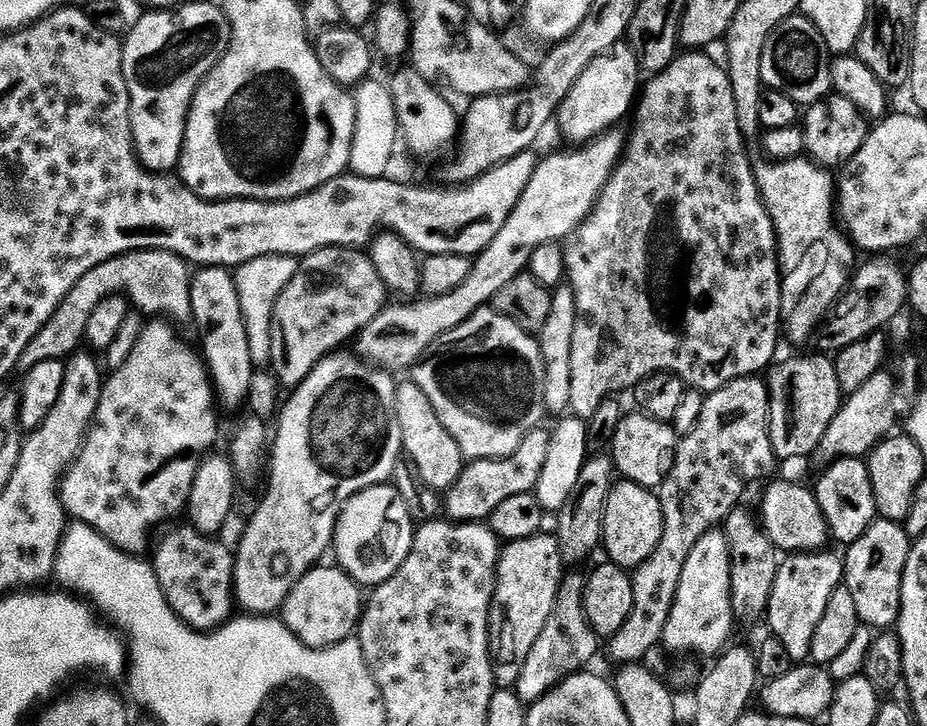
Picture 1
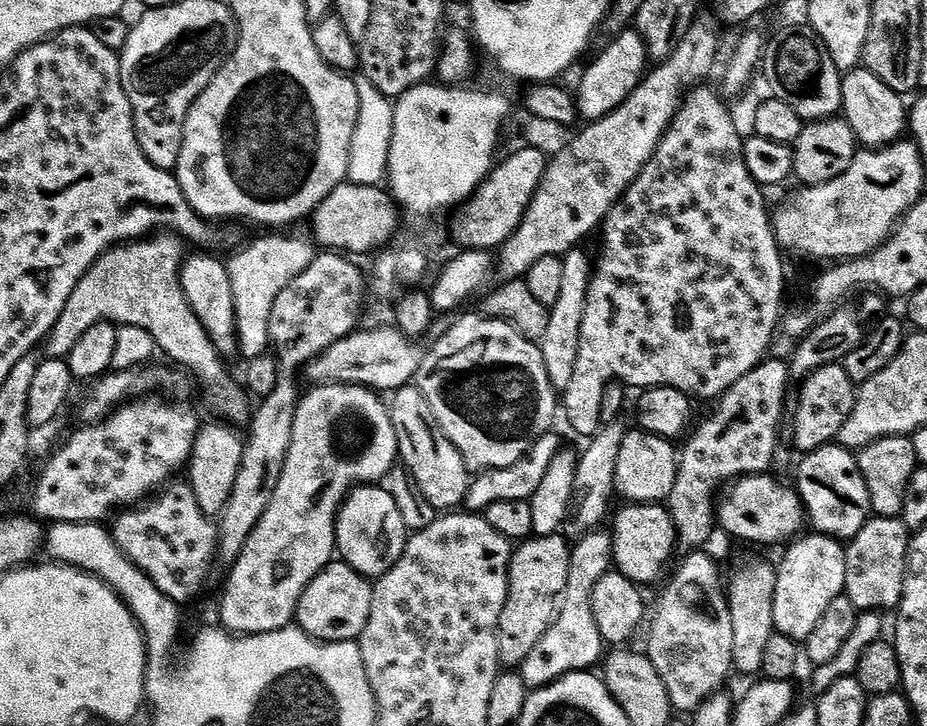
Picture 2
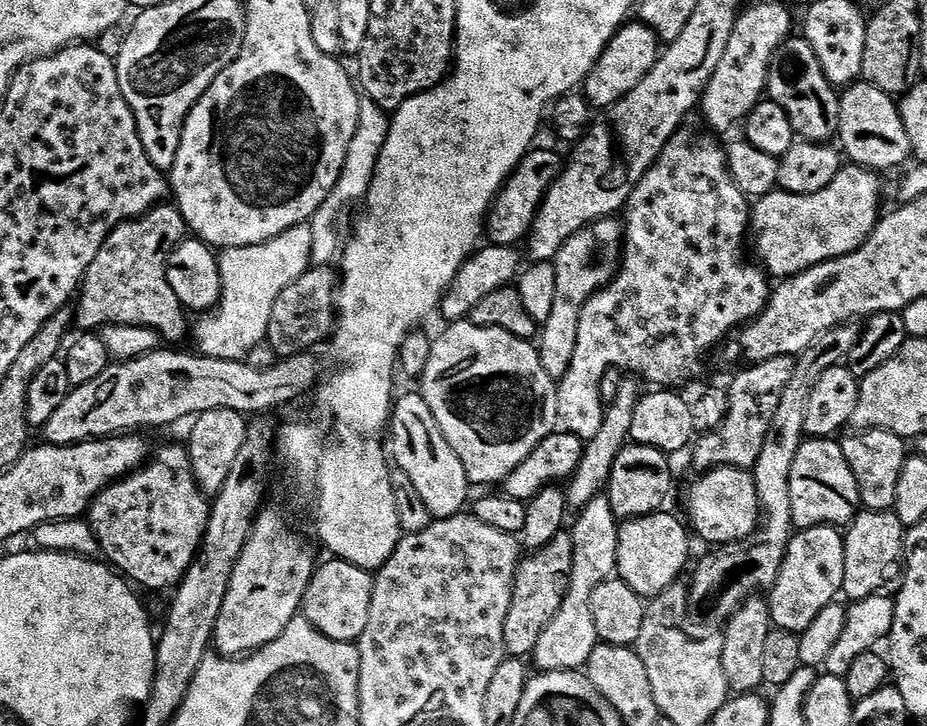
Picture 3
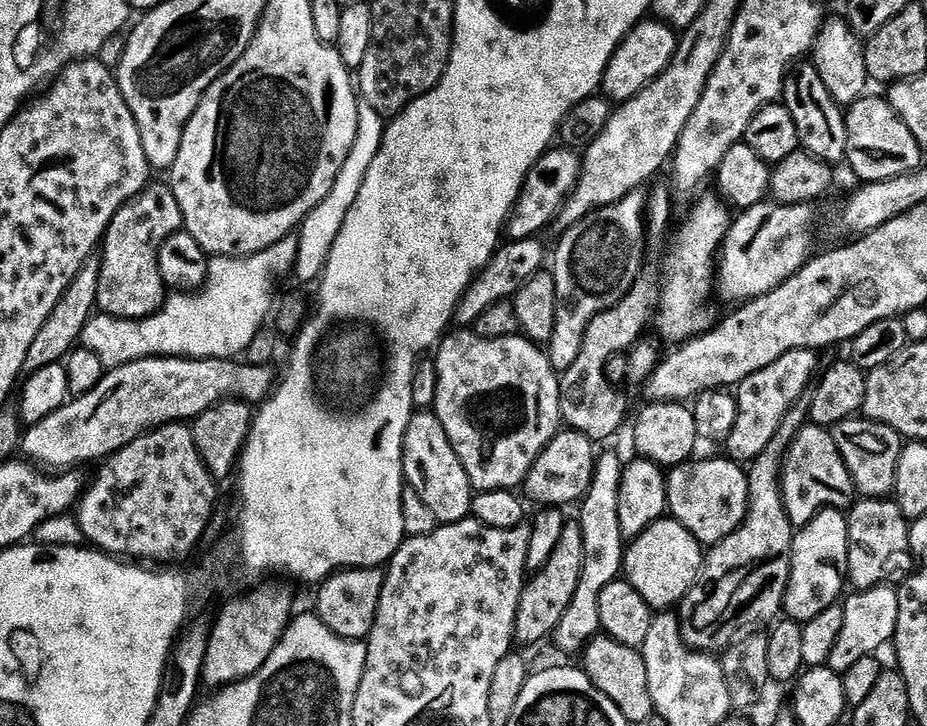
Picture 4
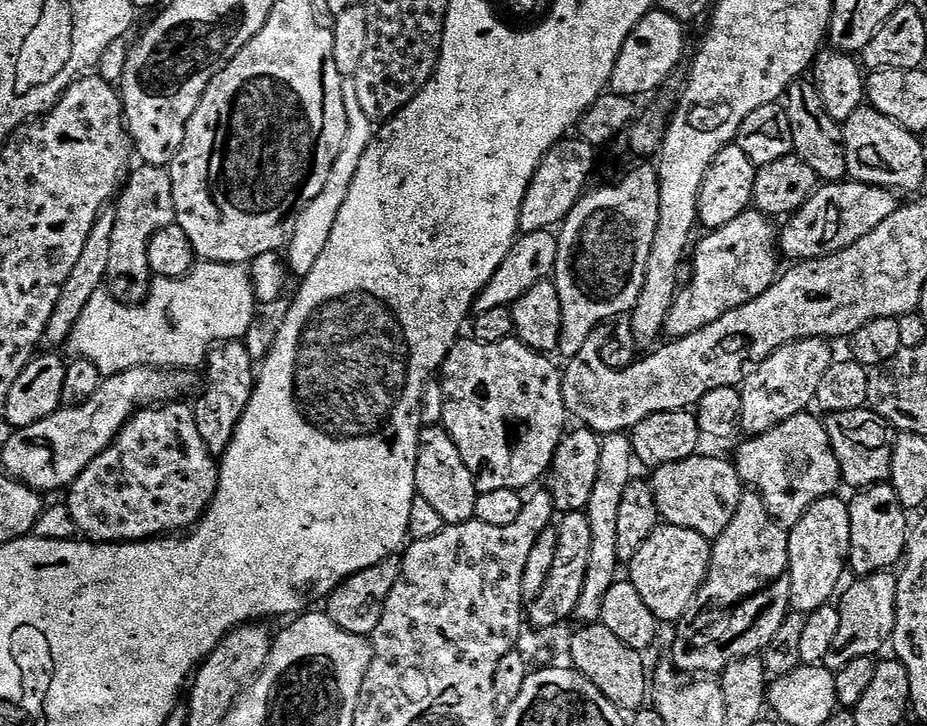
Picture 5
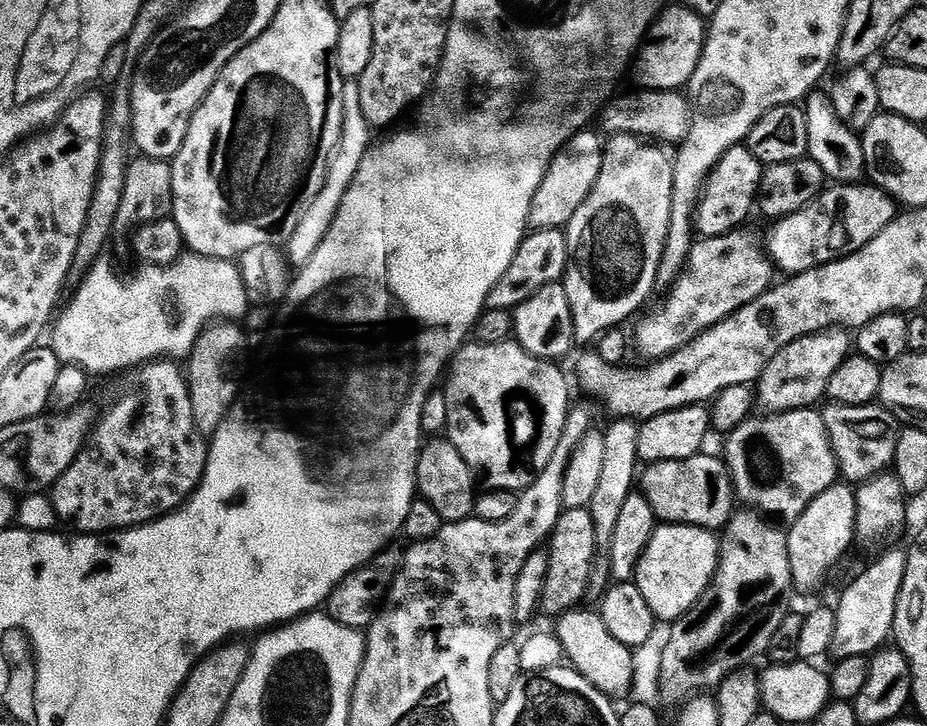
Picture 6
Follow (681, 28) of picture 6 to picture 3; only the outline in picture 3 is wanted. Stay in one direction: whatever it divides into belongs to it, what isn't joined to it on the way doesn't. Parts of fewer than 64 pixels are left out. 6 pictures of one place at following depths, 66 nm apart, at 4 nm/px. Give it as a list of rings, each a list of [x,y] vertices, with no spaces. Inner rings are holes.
[[[643,22],[632,23],[625,23],[616,33],[616,37],[608,43],[608,48],[600,56],[596,69],[588,75],[582,85],[583,95],[587,96],[593,109],[611,109],[613,104],[630,94],[630,90],[634,90],[634,86],[638,86],[638,82],[642,82],[646,74],[650,74],[650,70],[660,58],[662,41],[654,34],[654,30]]]

